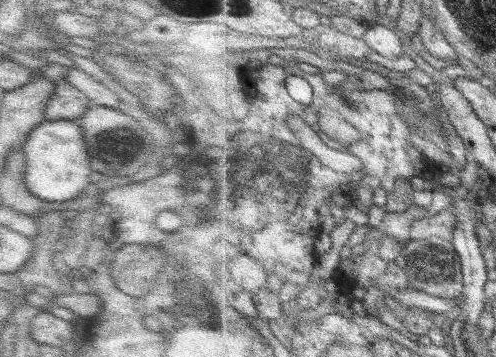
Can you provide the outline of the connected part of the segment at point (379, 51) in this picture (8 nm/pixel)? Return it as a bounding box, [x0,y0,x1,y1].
[363,24,404,63]

